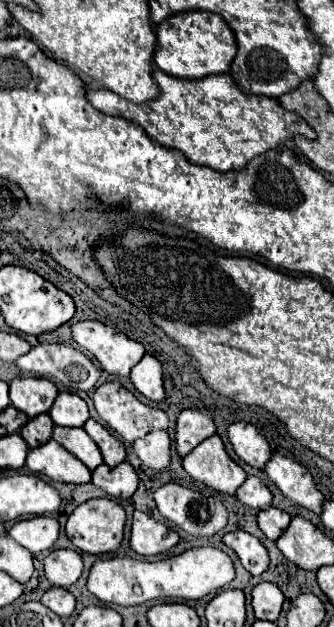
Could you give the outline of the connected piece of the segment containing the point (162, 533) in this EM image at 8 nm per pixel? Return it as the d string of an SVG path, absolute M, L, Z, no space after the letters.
M135 510L133 528L131 528L131 548L141 556L155 556L179 542L179 534L169 530L163 522L153 520L151 516Z

